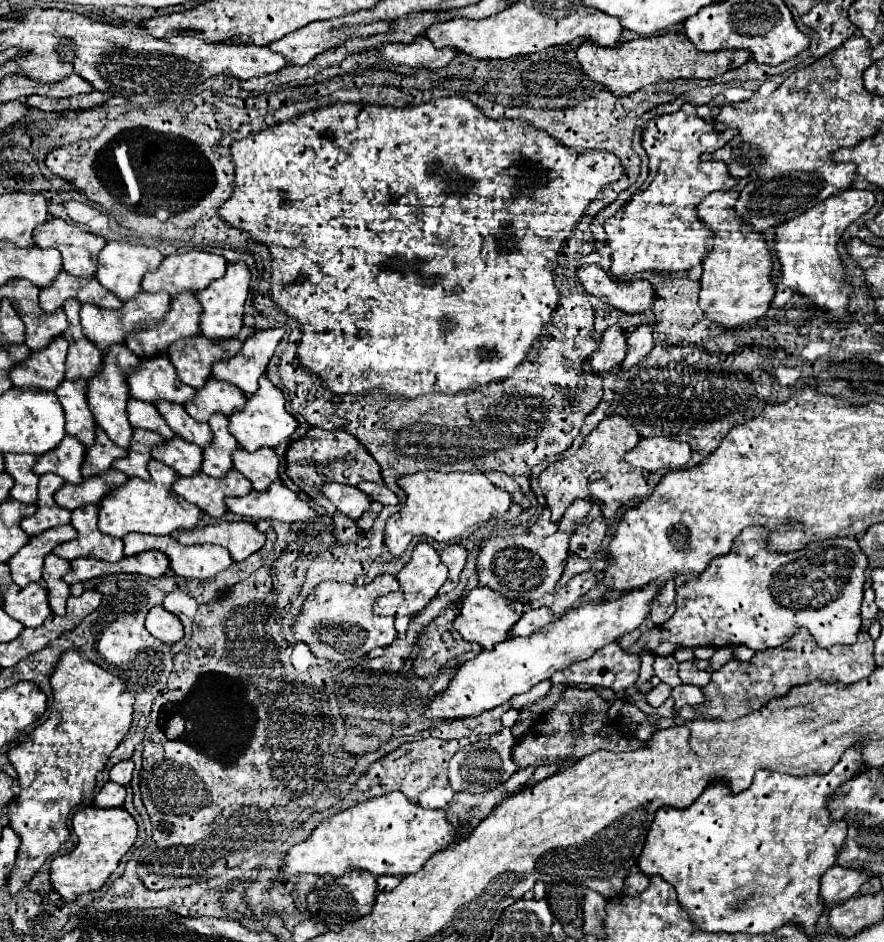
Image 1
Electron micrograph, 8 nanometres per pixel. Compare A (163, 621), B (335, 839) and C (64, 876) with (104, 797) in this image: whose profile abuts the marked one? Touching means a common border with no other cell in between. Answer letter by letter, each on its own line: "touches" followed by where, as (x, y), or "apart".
A: apart
B: apart
C: touches (106, 807)

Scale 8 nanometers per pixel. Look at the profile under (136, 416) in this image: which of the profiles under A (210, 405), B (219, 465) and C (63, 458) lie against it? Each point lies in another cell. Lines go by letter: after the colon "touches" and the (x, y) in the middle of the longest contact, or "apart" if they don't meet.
A: apart
B: apart
C: apart

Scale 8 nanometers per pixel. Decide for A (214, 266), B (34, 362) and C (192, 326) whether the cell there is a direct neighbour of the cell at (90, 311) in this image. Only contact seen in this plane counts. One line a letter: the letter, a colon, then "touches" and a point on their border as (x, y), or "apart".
A: touches (157, 291)
B: apart
C: touches (150, 325)

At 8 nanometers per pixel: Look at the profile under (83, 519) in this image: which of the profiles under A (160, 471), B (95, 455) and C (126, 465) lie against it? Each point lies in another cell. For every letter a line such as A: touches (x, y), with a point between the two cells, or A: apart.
A: touches (102, 531)
B: apart
C: apart

